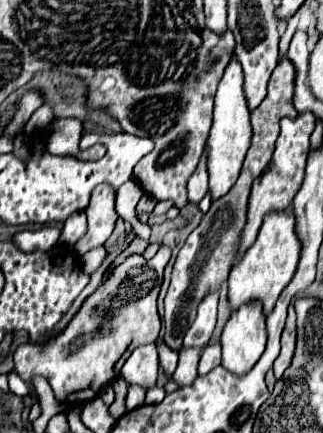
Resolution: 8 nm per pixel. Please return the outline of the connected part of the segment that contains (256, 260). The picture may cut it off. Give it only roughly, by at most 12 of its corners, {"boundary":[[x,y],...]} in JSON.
{"boundary":[[292,209],[268,213],[228,277],[230,309],[270,315],[298,267]]}

